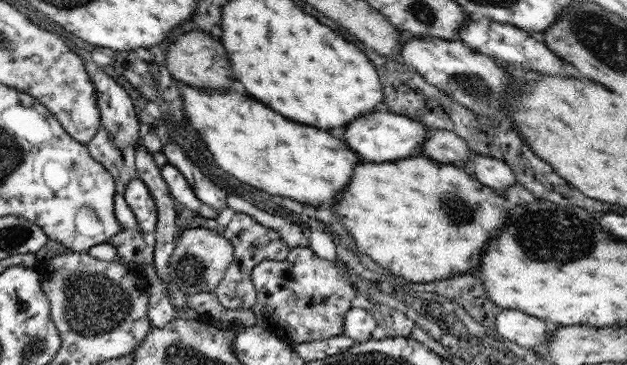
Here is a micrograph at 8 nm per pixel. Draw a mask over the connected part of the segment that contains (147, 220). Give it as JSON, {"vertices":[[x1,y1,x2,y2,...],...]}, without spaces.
{"vertices":[[131,179,125,186,124,197,142,232,155,231,158,214,155,201,147,185,141,179]]}

